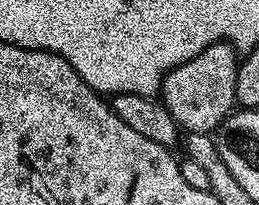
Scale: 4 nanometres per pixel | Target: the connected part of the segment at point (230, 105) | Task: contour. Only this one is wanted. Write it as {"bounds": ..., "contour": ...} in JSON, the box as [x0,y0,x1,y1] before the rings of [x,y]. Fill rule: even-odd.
{"bounds":[159,43,239,133],"contour":[[[219,43],[207,46],[203,54],[191,58],[191,62],[183,62],[183,66],[175,66],[161,81],[161,90],[159,99],[164,104],[166,110],[175,118],[175,122],[186,133],[207,132],[216,133],[225,121],[234,111],[237,104],[237,95],[235,94],[235,78],[237,77],[237,65],[239,63],[239,53],[231,44]]]}

